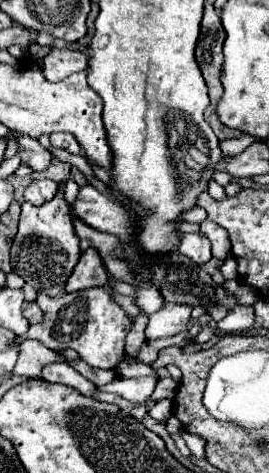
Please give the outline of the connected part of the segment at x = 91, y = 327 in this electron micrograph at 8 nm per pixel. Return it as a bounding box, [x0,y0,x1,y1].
[16,288,132,368]

